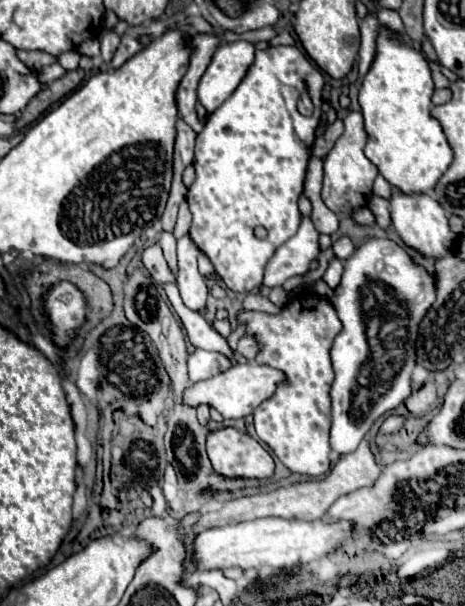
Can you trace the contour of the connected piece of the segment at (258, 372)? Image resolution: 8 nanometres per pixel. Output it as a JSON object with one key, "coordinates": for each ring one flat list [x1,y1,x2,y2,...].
{"coordinates":[[235,363,231,369,211,379,191,385,185,391,183,401,193,407,207,403,215,407,225,419,239,419,239,417,247,417,263,401,267,401,267,397,271,397,271,393,275,393,275,389,279,387,279,381,283,381,283,373,279,373,279,369,271,369,269,365,255,365,255,363]]}

